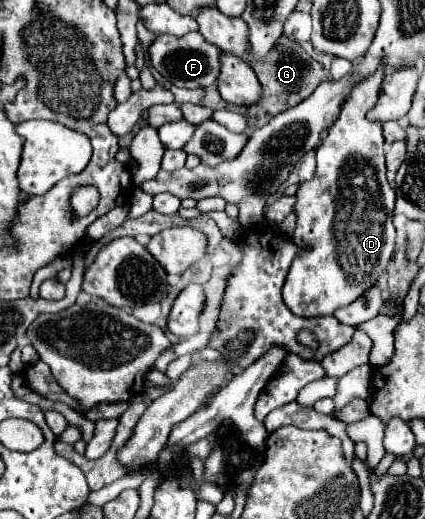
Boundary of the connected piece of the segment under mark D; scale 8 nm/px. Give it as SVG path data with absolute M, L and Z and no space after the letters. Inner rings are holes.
M381 64L371 76L363 78L351 88L349 98L341 104L337 120L329 128L329 136L317 148L315 176L309 182L303 182L295 194L297 202L293 206L293 212L297 216L297 228L293 234L293 242L301 250L297 250L295 260L289 268L283 286L283 300L297 316L311 318L333 315L337 308L355 302L379 282L381 272L387 268L393 256L395 192L385 178L385 140L381 134L381 122L367 118L367 112L377 104L383 76L385 74Z

